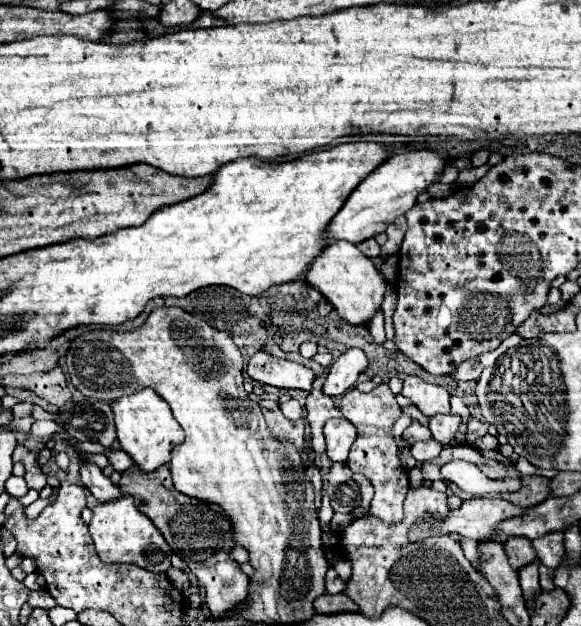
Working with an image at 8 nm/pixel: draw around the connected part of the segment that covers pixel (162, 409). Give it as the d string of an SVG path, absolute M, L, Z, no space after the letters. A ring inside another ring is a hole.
M151 388L135 392L131 396L123 396L113 404L115 426L117 426L117 440L121 448L131 456L131 460L143 472L157 470L159 466L167 466L171 462L171 452L175 446L183 442L183 428L175 422L171 408L167 402L155 394Z

